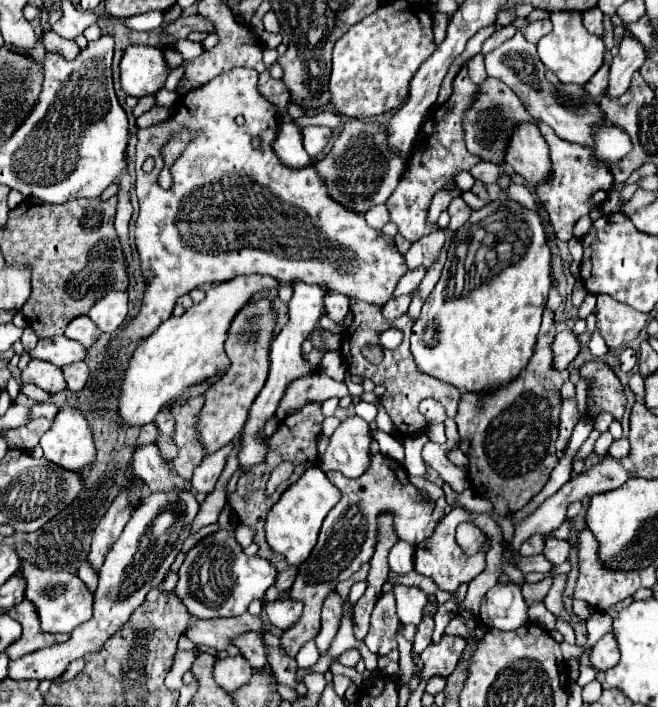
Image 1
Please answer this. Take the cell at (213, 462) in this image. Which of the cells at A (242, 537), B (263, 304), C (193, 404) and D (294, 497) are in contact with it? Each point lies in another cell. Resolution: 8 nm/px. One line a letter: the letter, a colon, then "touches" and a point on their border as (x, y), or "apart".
A: apart
B: touches (220, 448)
C: touches (196, 466)
D: apart

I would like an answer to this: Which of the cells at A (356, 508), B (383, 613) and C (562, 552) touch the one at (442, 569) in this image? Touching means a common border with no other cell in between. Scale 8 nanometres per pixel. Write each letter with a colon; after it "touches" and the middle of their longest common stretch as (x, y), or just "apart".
A: touches (429, 537)
B: apart
C: apart

